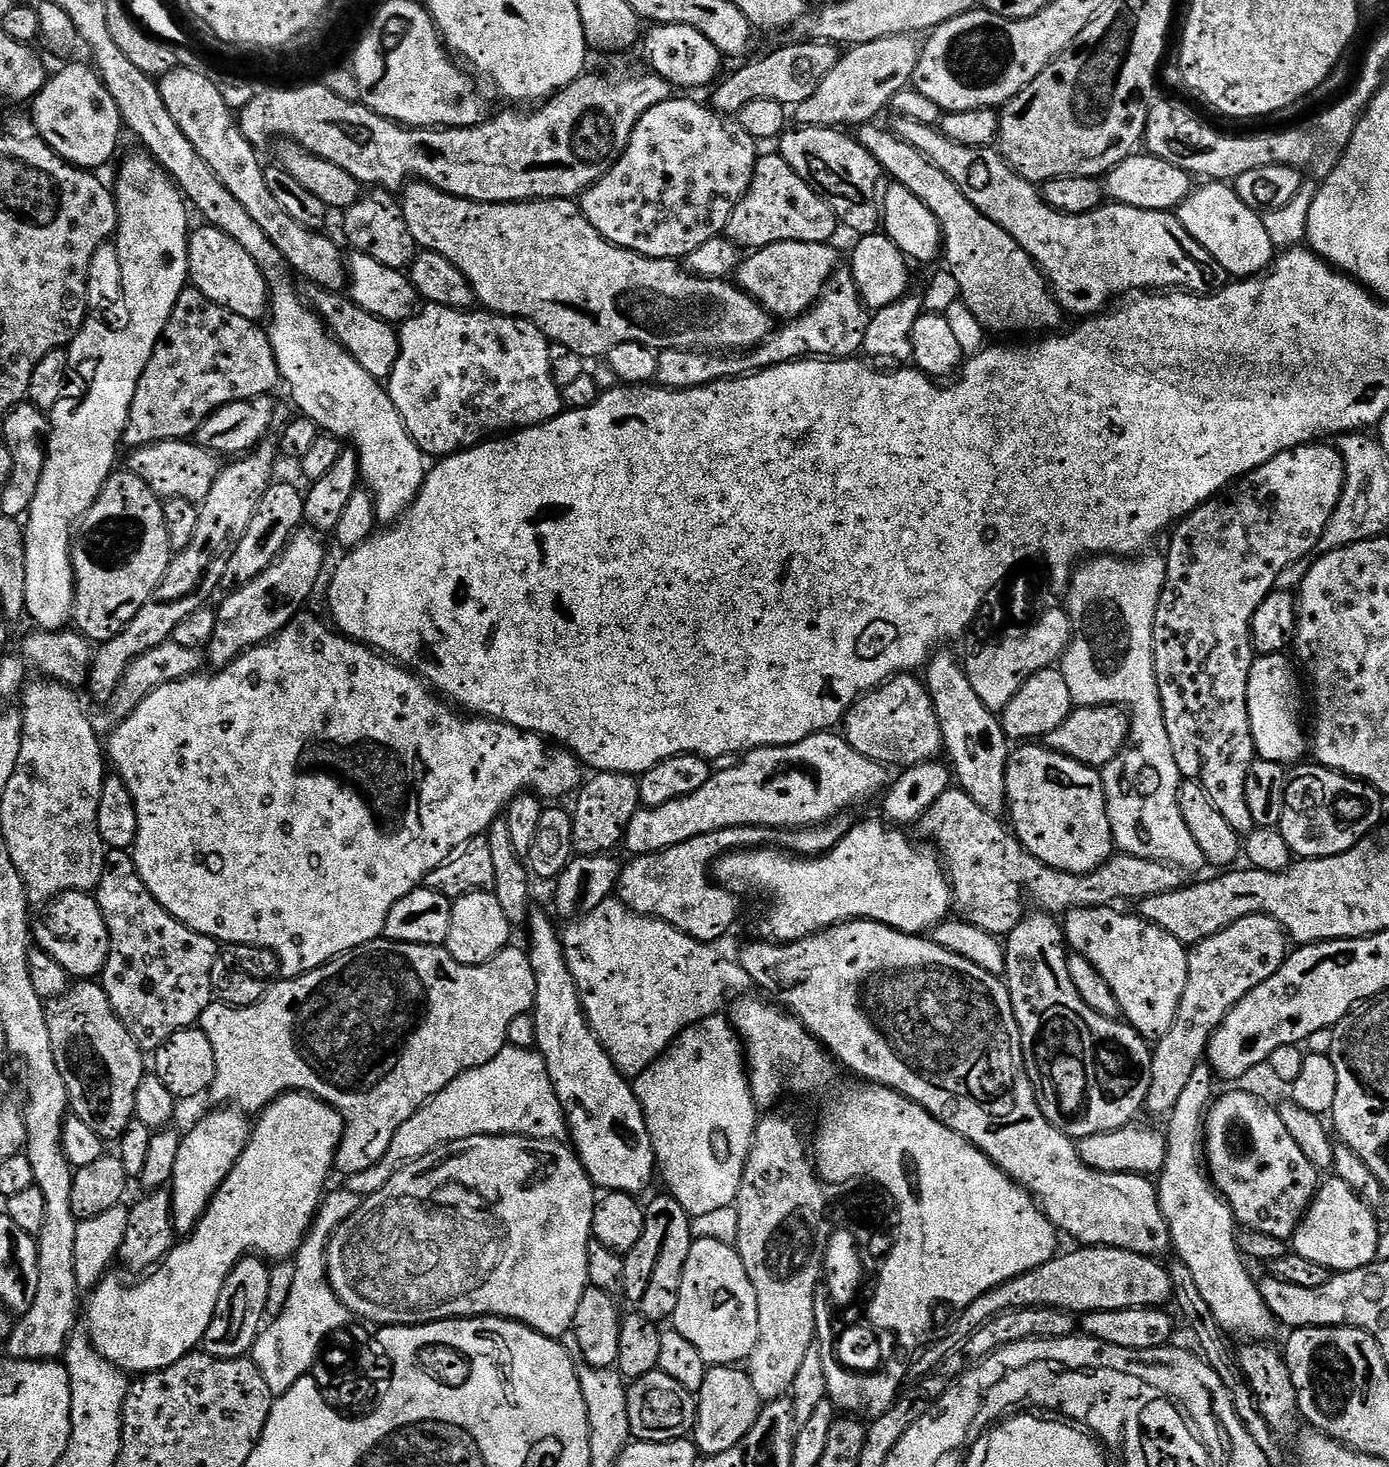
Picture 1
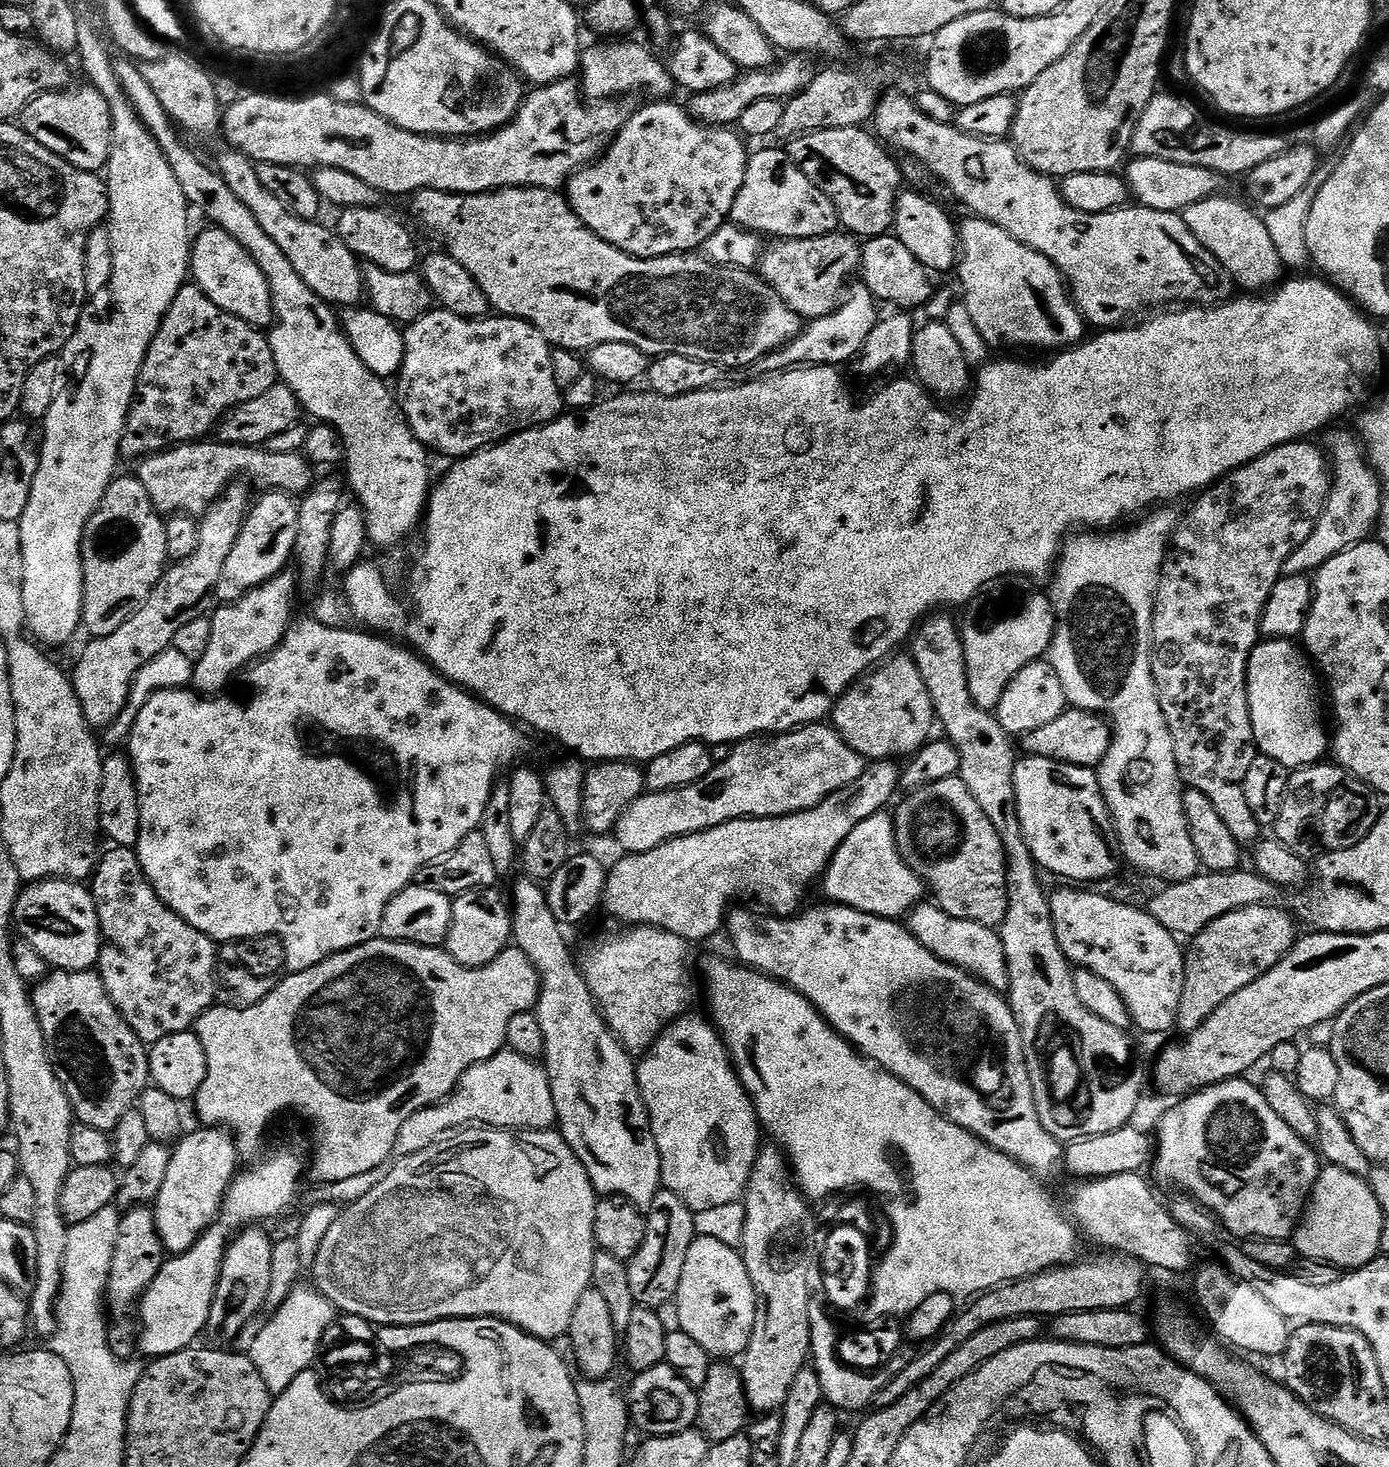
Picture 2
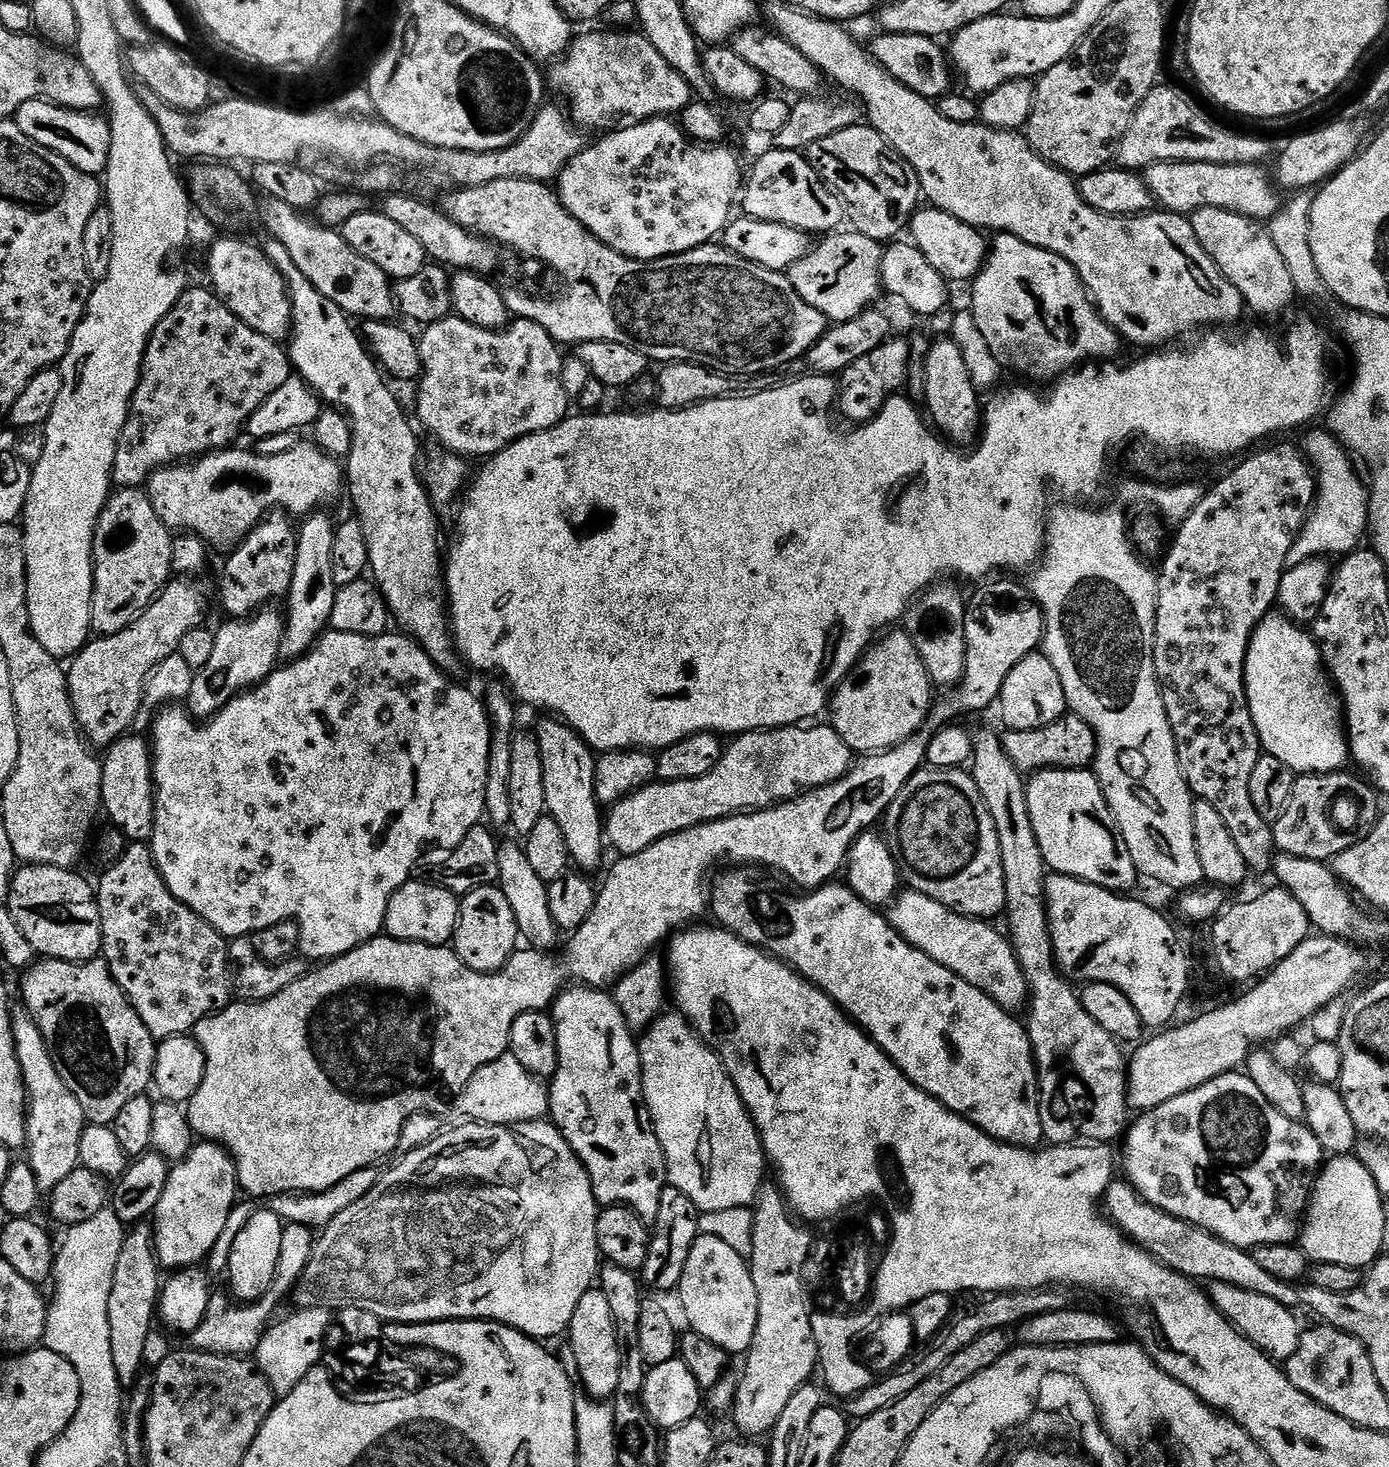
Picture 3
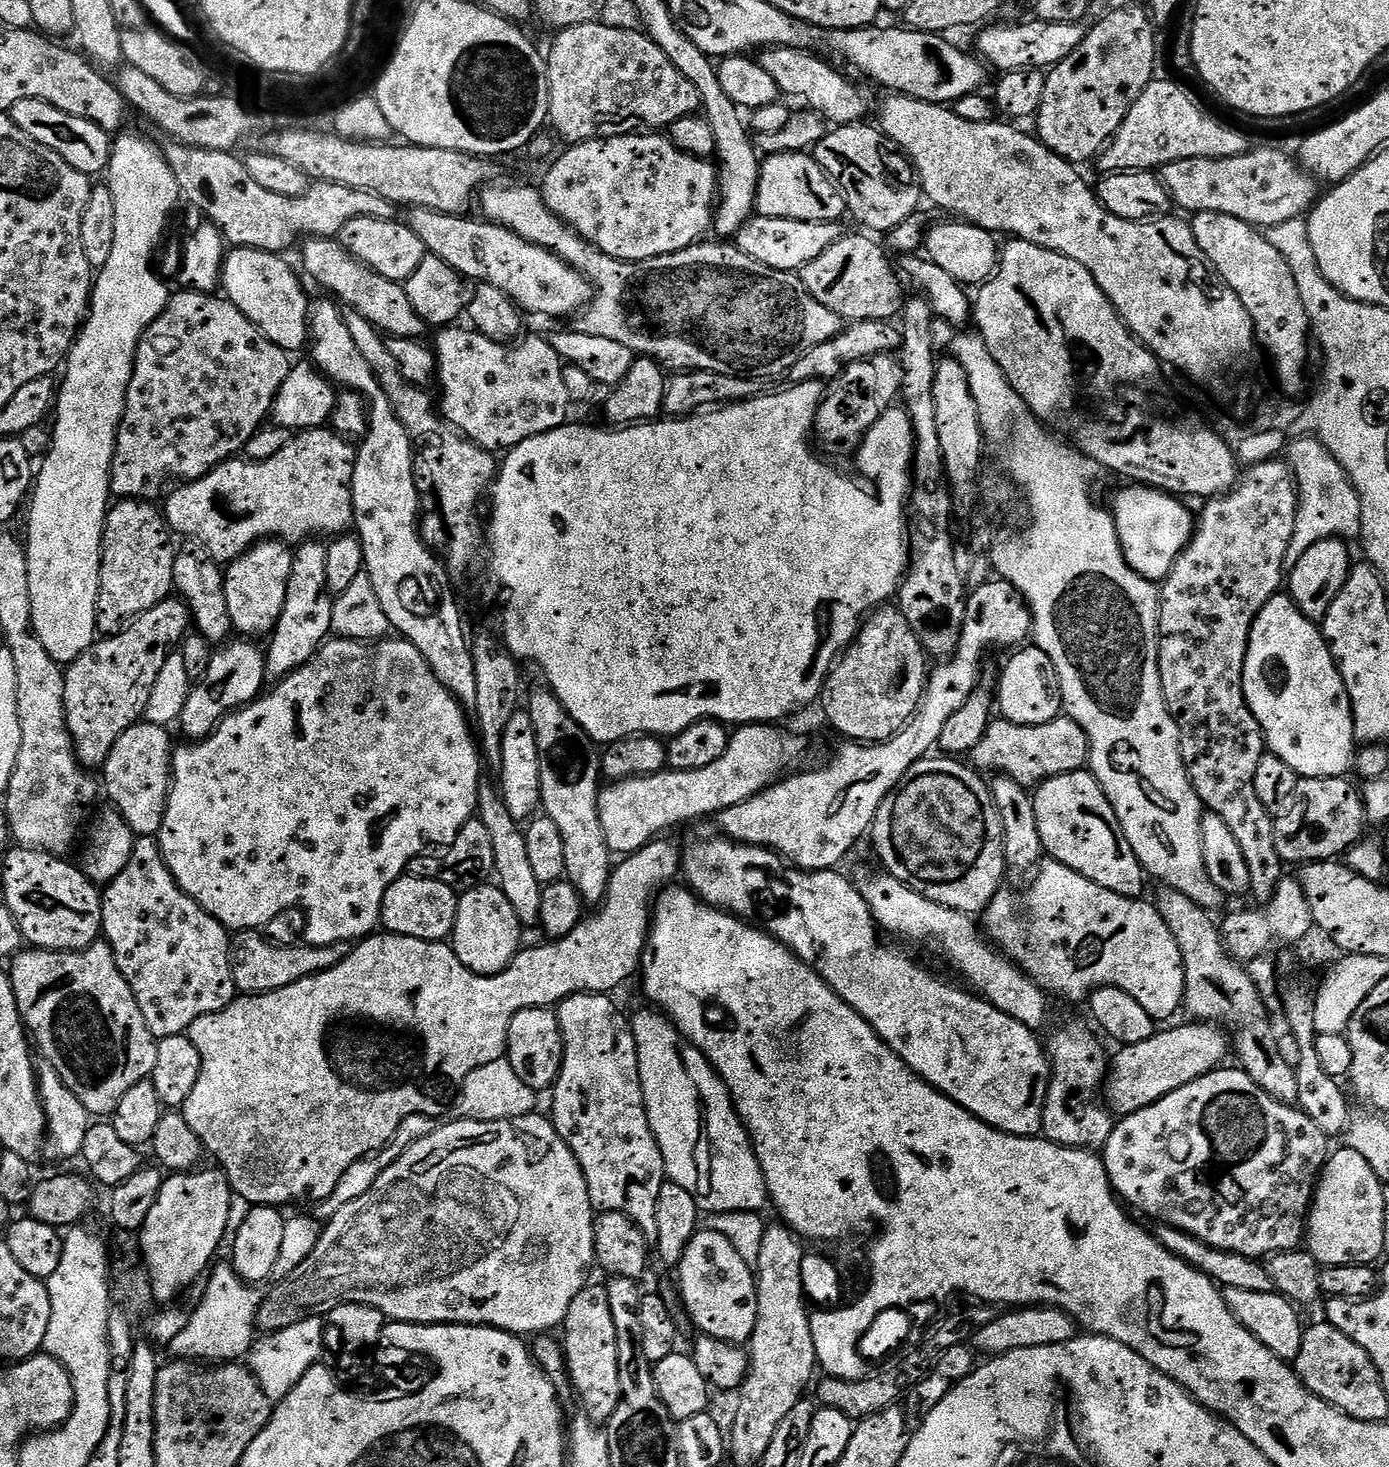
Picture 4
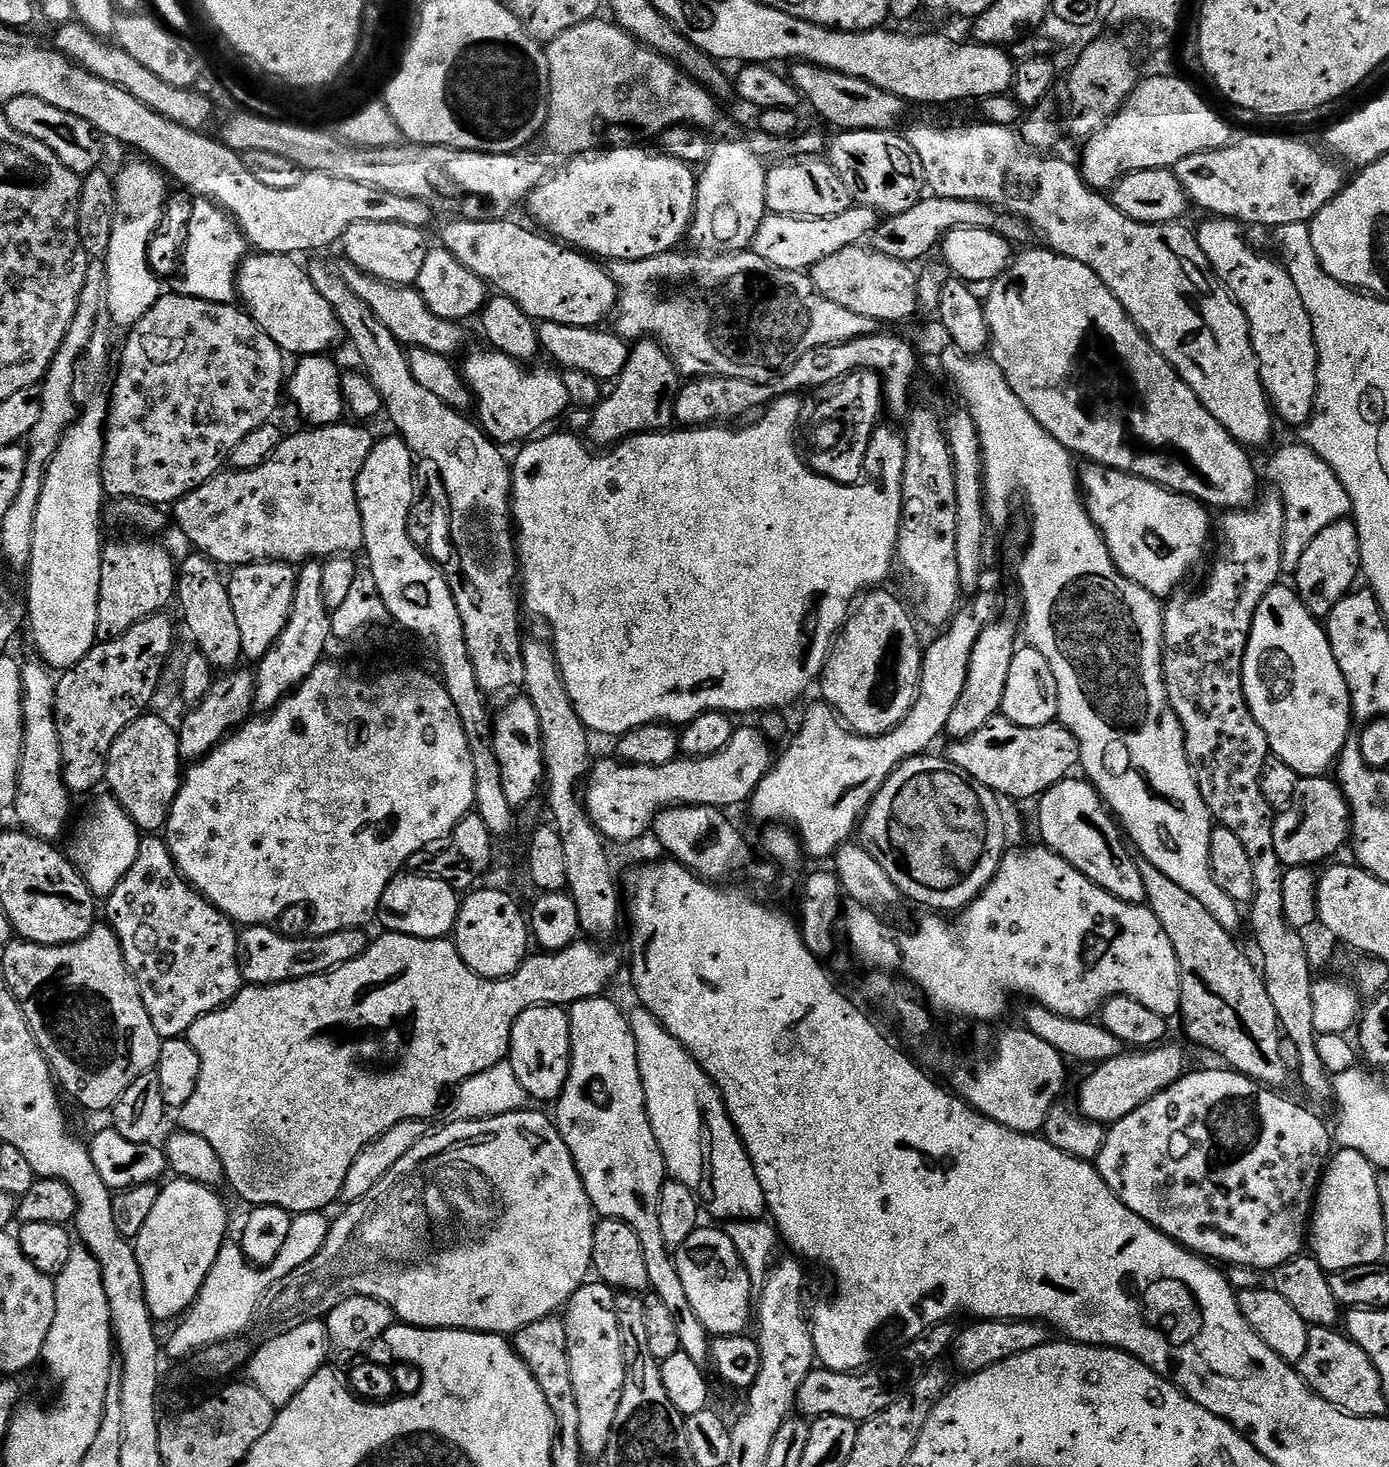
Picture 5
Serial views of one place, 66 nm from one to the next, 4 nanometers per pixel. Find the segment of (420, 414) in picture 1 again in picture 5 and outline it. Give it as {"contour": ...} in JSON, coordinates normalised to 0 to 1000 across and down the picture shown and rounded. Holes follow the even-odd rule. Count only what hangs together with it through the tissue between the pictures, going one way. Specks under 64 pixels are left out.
{"contour":[[[356,239],[351,240],[340,240],[333,247],[333,256],[334,261],[336,262],[338,268],[341,271],[341,278],[343,275],[343,284],[348,297],[351,297],[358,303],[371,303],[379,301],[382,298],[387,297],[393,289],[400,286],[407,279],[410,277],[410,269],[402,253],[399,254],[396,251],[389,249],[382,254],[379,247],[367,244],[364,241]]]}

